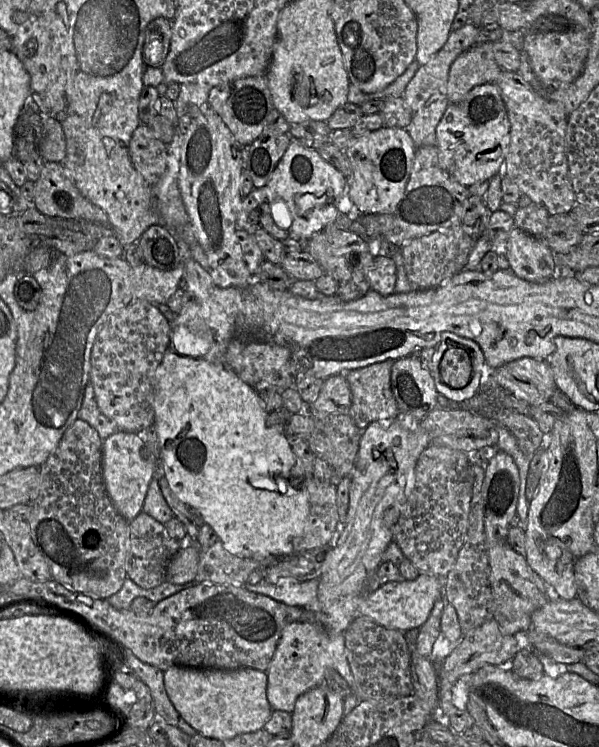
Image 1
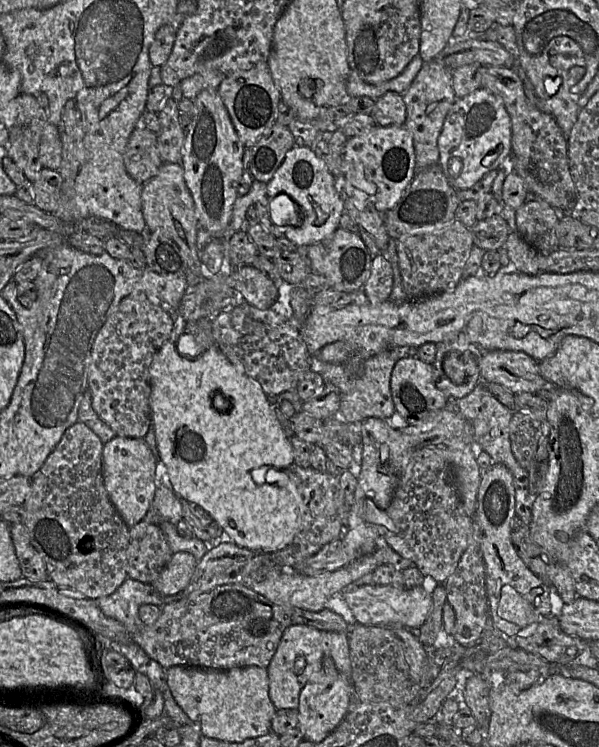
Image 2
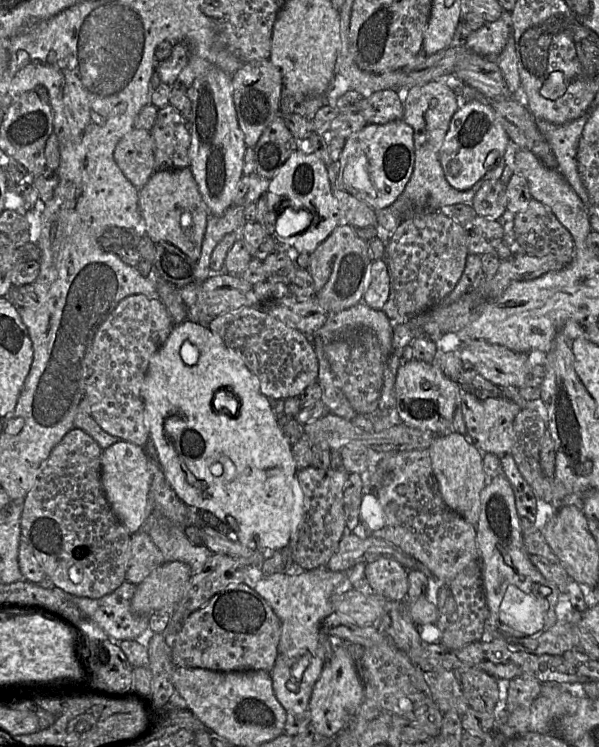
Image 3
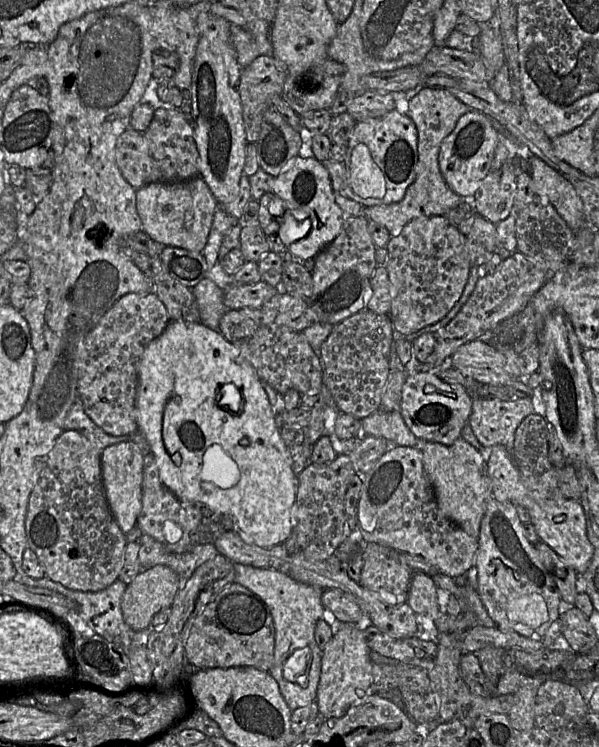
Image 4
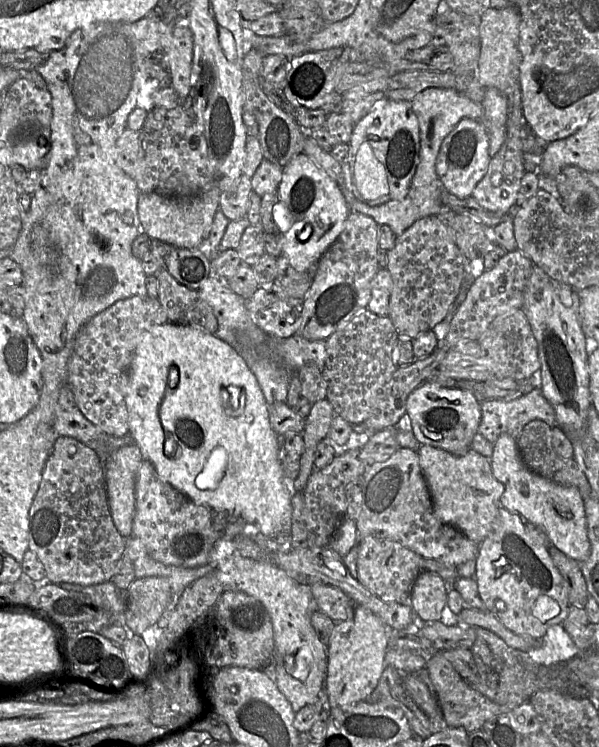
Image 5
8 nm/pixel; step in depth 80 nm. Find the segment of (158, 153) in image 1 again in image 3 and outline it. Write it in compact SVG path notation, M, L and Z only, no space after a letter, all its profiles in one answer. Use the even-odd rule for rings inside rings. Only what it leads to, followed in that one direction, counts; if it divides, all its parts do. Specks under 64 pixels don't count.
M134 128L118 142L114 159L136 187L144 186L155 170L155 143L150 131Z

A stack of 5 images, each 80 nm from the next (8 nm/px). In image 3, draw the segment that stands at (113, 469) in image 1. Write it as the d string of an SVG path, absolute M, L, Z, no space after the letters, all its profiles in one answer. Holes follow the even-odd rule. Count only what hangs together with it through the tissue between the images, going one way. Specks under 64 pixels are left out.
M119 440L102 451L101 485L104 496L118 520L132 535L141 530L151 514L151 472L145 447Z

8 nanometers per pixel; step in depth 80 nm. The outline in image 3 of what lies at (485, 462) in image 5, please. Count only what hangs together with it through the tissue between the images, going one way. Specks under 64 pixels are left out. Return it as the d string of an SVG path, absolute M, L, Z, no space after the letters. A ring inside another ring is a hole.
M456 432L437 436L428 451L444 503L475 527L480 515L480 495L487 484L483 471L483 457L470 439Z

